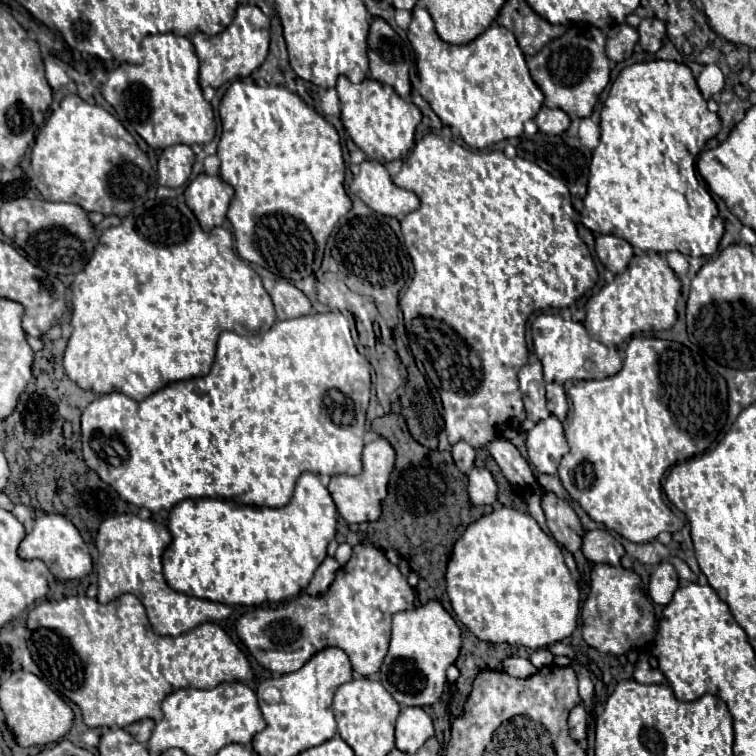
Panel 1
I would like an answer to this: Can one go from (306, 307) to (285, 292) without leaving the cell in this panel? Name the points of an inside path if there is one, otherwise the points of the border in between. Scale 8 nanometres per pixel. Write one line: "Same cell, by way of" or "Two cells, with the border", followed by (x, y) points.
Same cell, by way of (302, 302)

